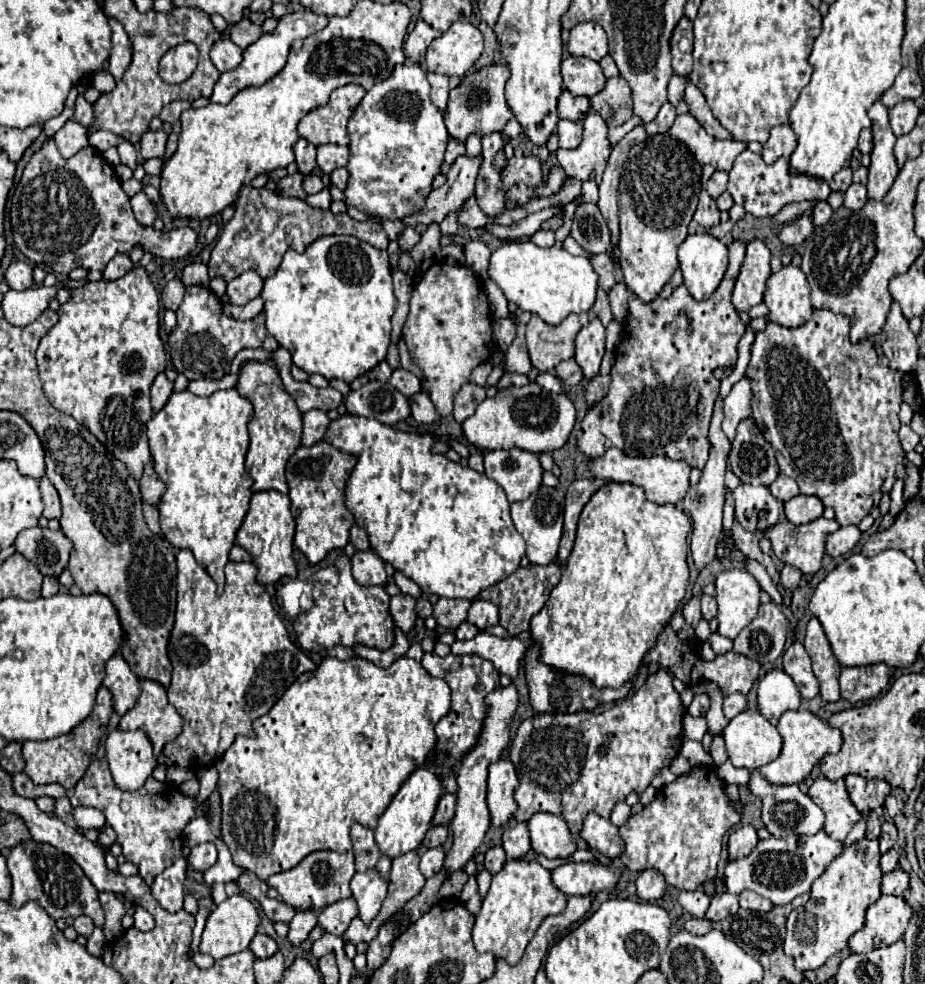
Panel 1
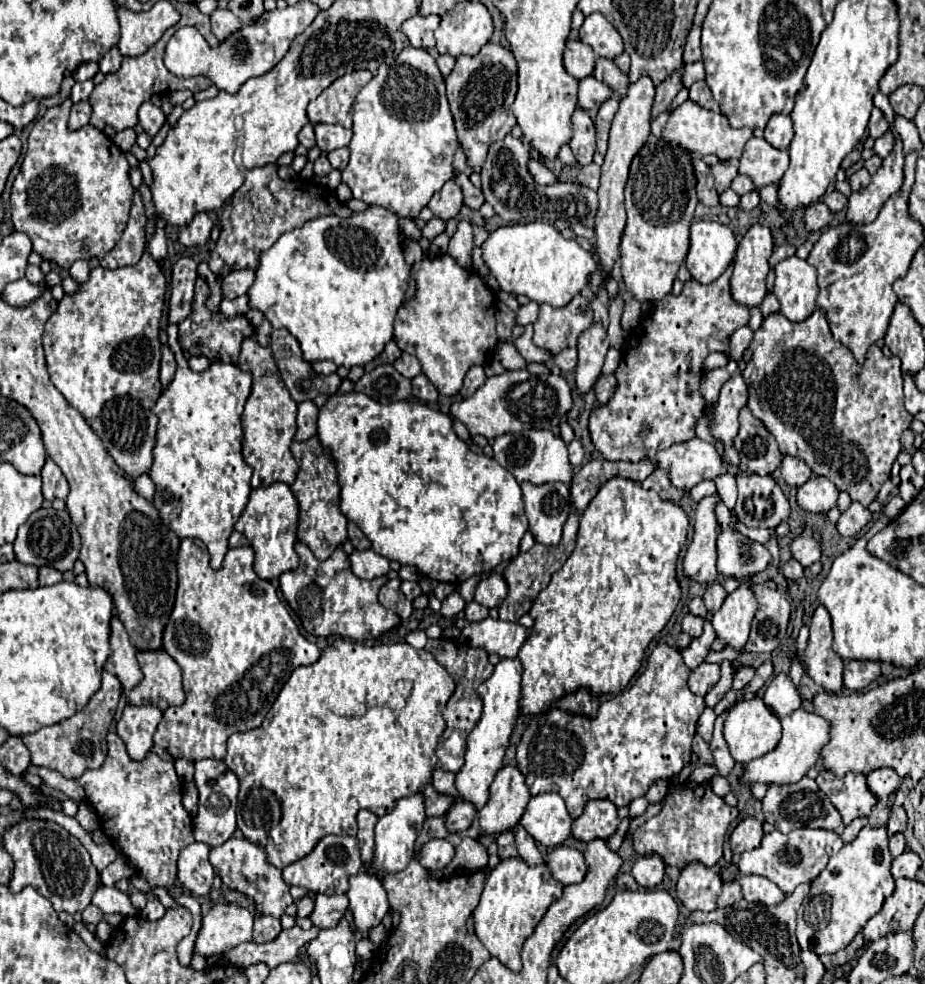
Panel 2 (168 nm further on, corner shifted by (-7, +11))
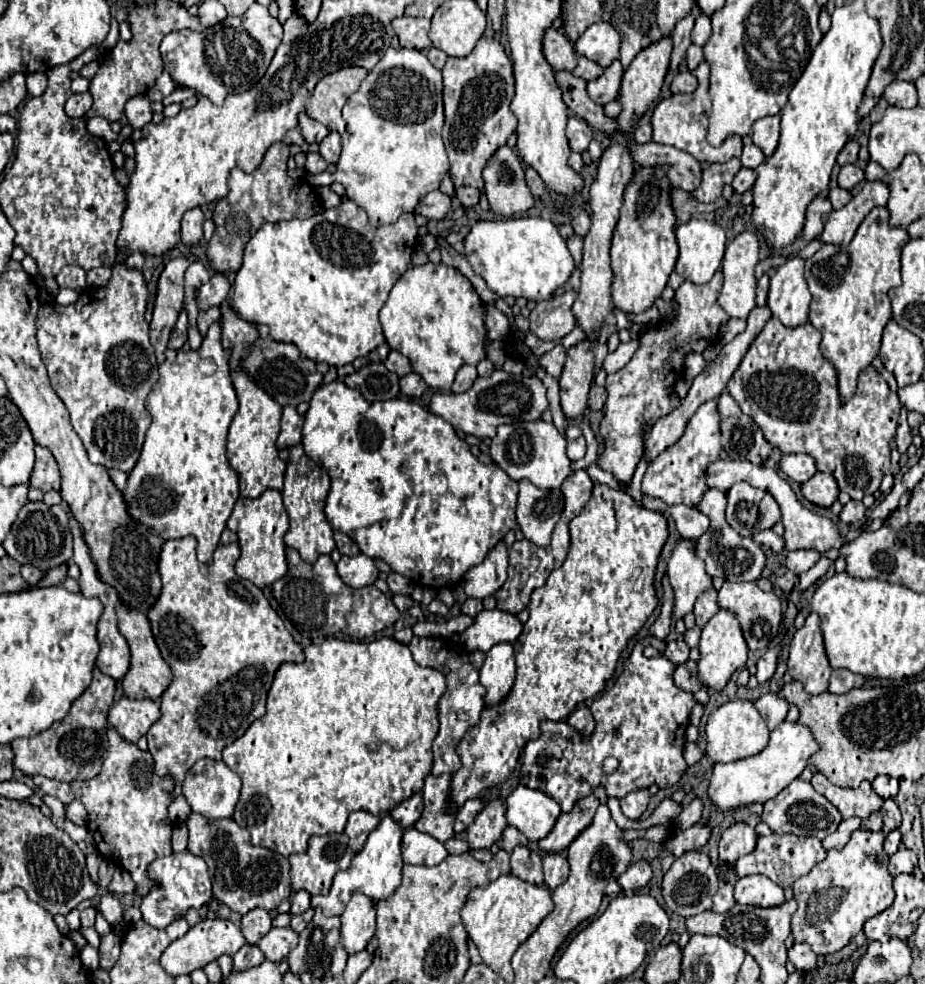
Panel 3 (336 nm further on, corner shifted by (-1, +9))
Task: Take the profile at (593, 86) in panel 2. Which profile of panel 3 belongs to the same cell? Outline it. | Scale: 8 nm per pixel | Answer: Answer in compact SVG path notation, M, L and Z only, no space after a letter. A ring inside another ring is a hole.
M613 61L599 79L587 83L587 93L589 93L591 101L605 105L605 103L617 99L619 87L621 87L621 77L623 77L623 67L619 61Z

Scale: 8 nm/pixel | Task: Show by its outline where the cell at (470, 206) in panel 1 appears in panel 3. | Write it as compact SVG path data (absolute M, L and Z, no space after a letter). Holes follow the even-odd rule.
M462 186L455 191L457 199L463 203L464 207L473 207L480 201L481 193L479 189L470 186Z

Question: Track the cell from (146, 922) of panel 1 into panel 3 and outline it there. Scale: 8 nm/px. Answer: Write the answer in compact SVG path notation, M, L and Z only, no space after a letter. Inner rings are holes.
M189 851L155 859L149 867L149 877L157 883L157 889L153 889L143 897L139 909L143 913L143 919L157 929L167 927L171 921L181 917L189 907L199 909L211 899L211 879L209 879L207 865L203 859L191 855Z

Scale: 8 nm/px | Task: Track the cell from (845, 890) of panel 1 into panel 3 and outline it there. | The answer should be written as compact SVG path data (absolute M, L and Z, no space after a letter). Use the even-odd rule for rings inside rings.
M857 829L857 831L853 831L849 843L841 851L831 849L825 861L817 863L811 869L811 873L807 873L805 877L801 877L793 883L793 897L797 899L799 907L791 919L791 935L795 937L797 943L801 943L801 941L809 943L817 955L835 953L835 951L843 949L863 929L863 923L867 919L871 919L873 915L891 907L891 903L895 899L895 891L891 885L893 877L887 873L889 855L883 851L883 841L885 841L885 835L881 831L873 833L873 831Z

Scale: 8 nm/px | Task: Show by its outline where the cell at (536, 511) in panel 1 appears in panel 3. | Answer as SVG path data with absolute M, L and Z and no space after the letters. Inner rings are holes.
M519 481L517 521L523 535L531 543L537 547L547 547L561 513L563 493L559 489L539 489L529 481Z

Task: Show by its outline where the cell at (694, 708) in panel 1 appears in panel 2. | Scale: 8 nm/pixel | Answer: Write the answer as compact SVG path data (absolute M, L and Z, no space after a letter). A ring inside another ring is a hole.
M703 661L697 669L693 669L693 671L689 673L687 685L689 685L689 689L691 689L693 693L705 695L713 685L717 685L719 673L721 673L719 663L707 663L707 661Z

